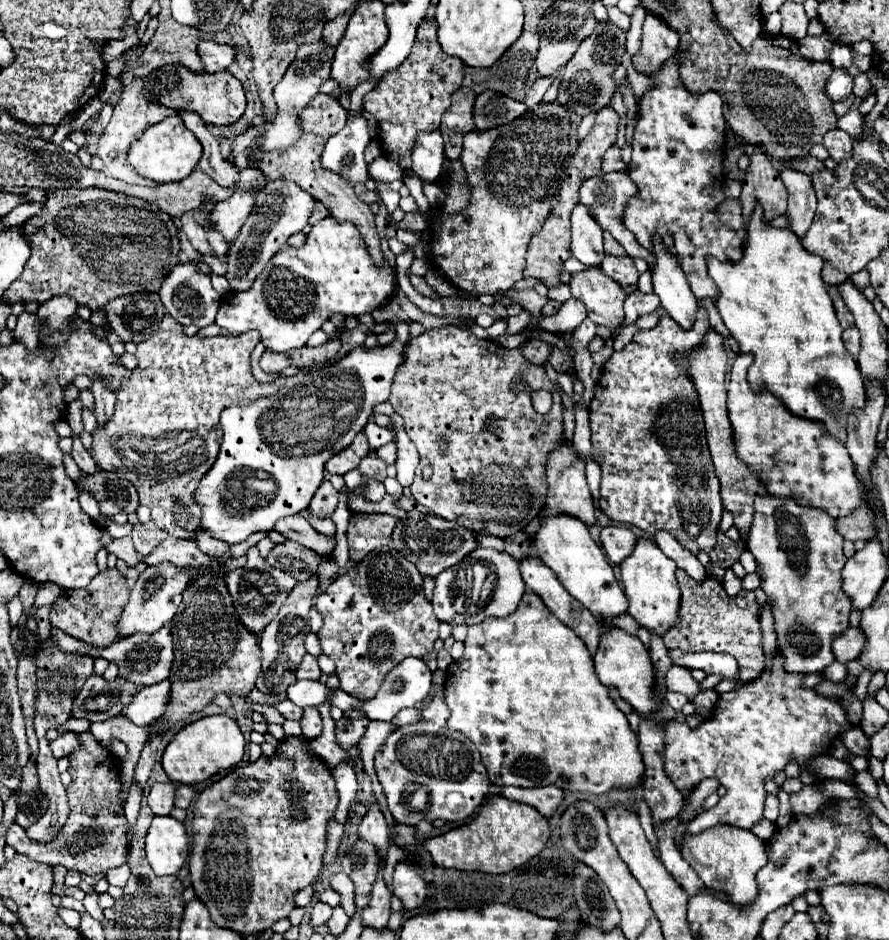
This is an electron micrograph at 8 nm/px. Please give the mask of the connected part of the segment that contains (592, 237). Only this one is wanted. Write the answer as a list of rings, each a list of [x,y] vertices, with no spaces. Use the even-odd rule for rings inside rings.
[[[579,202],[571,214],[571,252],[585,266],[599,266],[603,258],[603,230],[589,218],[587,208]]]

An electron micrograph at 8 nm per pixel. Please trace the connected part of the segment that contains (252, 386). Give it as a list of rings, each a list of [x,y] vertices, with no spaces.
[[[167,314],[157,334],[153,334],[147,342],[137,344],[137,366],[131,370],[129,382],[117,392],[119,402],[111,420],[93,430],[91,456],[95,464],[103,470],[121,474],[121,478],[127,478],[137,488],[139,504],[151,508],[151,520],[177,538],[193,538],[193,532],[199,528],[201,514],[197,504],[193,504],[193,490],[217,458],[223,438],[219,414],[233,402],[255,402],[259,398],[277,394],[287,382],[285,376],[271,384],[261,384],[251,376],[249,356],[257,344],[257,332],[241,336],[187,338],[183,334],[183,326]]]

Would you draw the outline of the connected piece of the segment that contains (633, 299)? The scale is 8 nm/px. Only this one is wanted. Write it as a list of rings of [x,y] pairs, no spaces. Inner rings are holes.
[[[635,290],[633,294],[627,296],[625,300],[625,324],[635,324],[639,316],[651,314],[659,306],[655,294],[643,294]]]

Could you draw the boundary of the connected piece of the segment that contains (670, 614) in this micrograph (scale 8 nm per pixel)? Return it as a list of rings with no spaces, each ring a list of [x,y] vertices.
[[[637,538],[633,552],[621,562],[621,580],[625,588],[625,596],[629,600],[629,614],[637,620],[637,624],[649,628],[651,632],[663,636],[673,622],[677,622],[677,606],[679,606],[679,584],[675,578],[675,562],[663,554],[663,550],[647,538]]]

